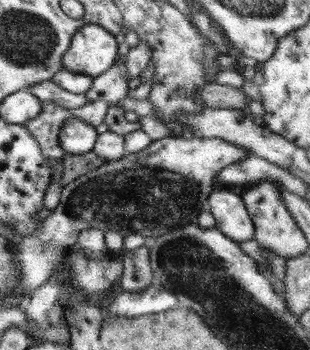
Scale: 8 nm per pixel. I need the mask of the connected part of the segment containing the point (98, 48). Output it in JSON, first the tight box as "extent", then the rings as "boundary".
{"extent":[62,23,118,78],"boundary":[[[89,23],[75,32],[62,63],[72,73],[95,78],[110,69],[117,58],[118,43],[115,34],[95,23]]]}

